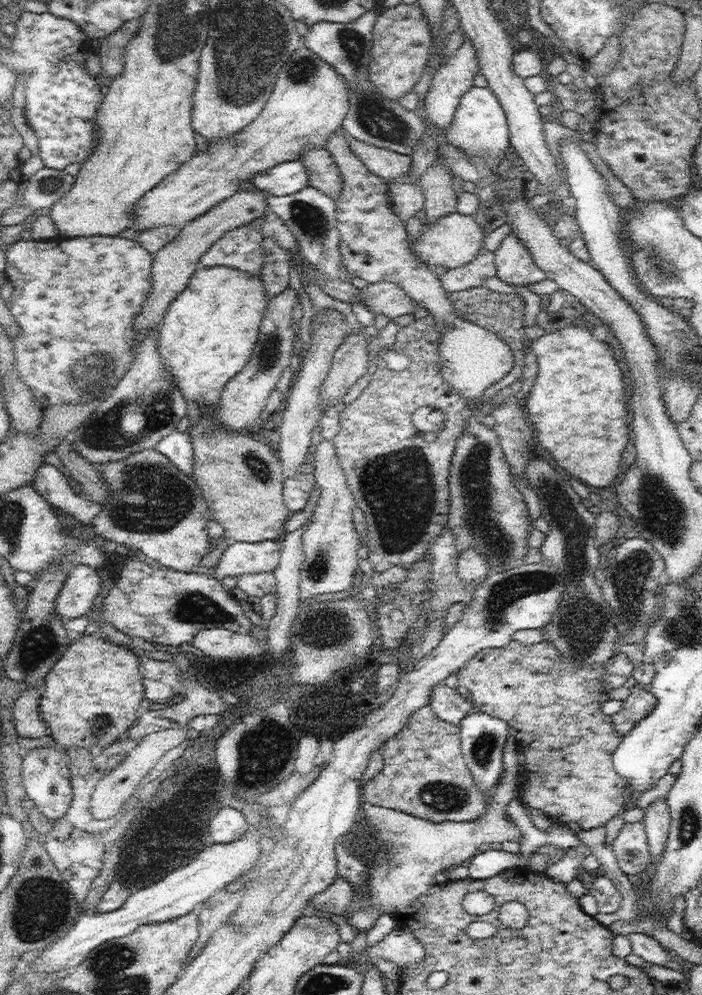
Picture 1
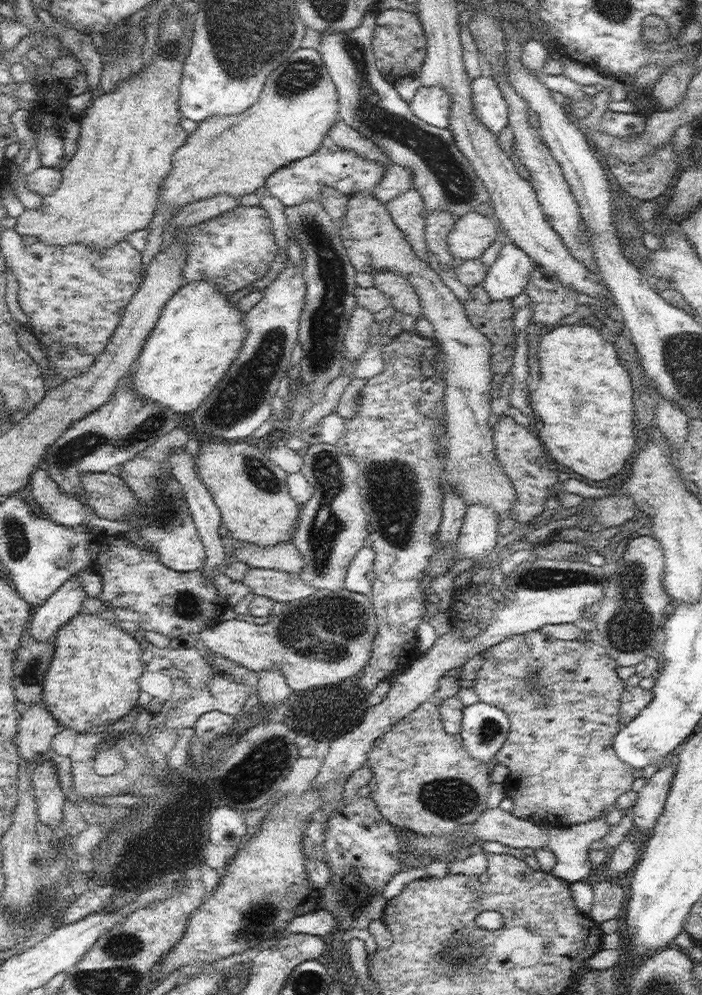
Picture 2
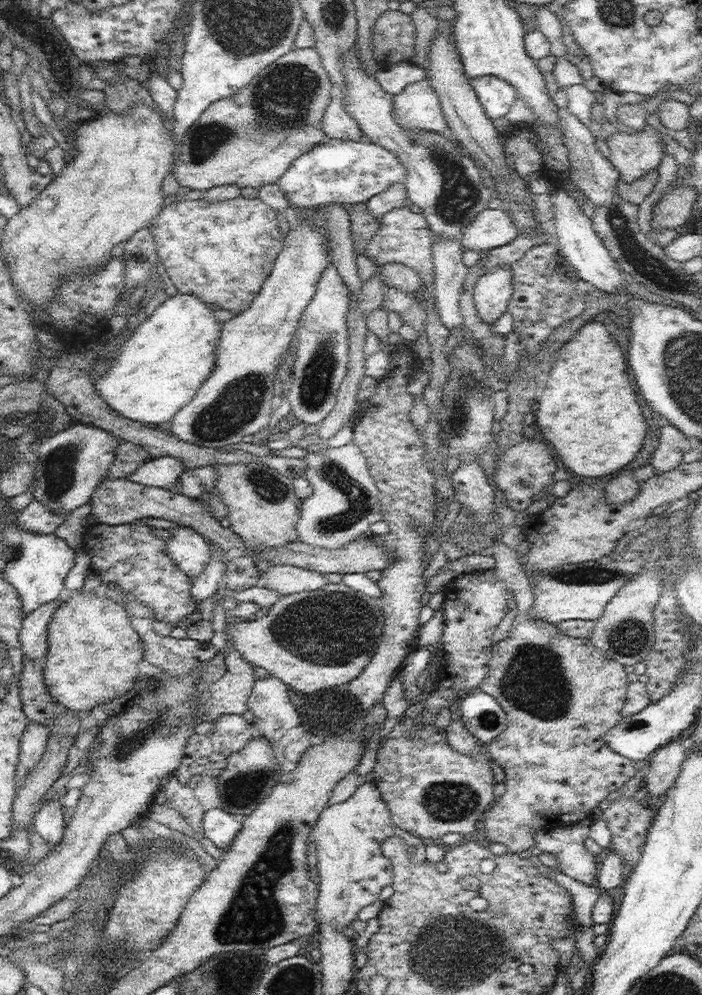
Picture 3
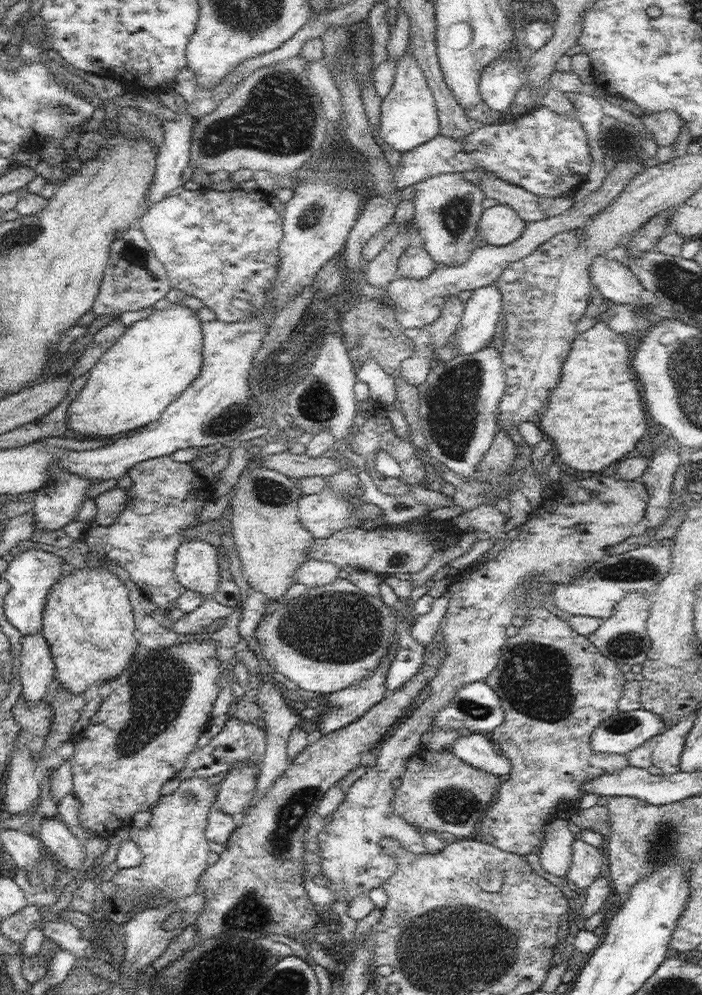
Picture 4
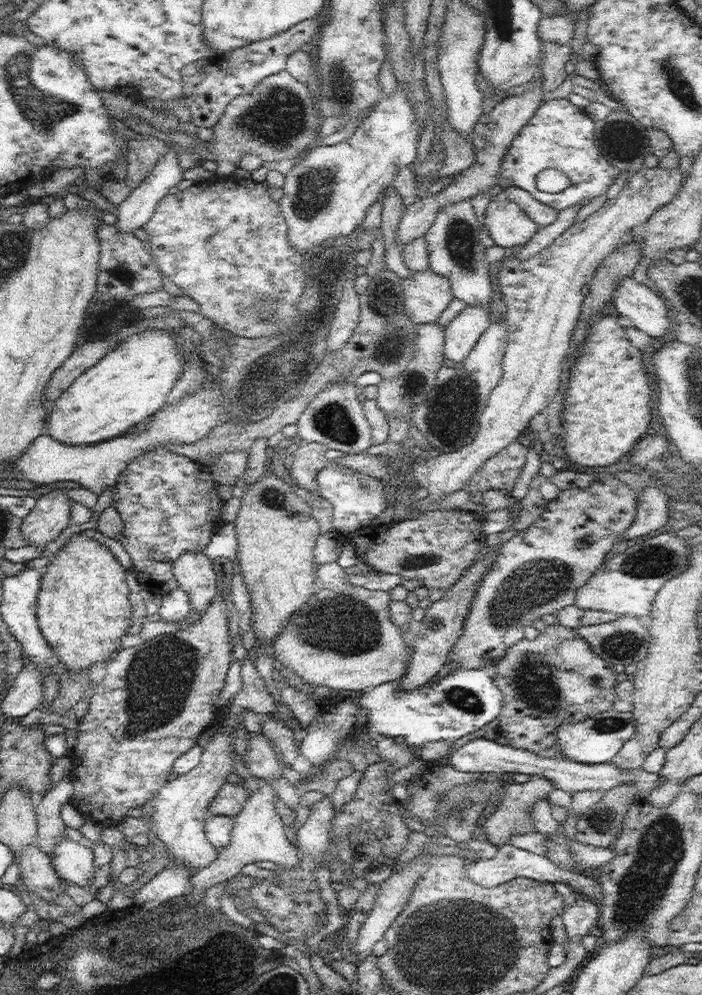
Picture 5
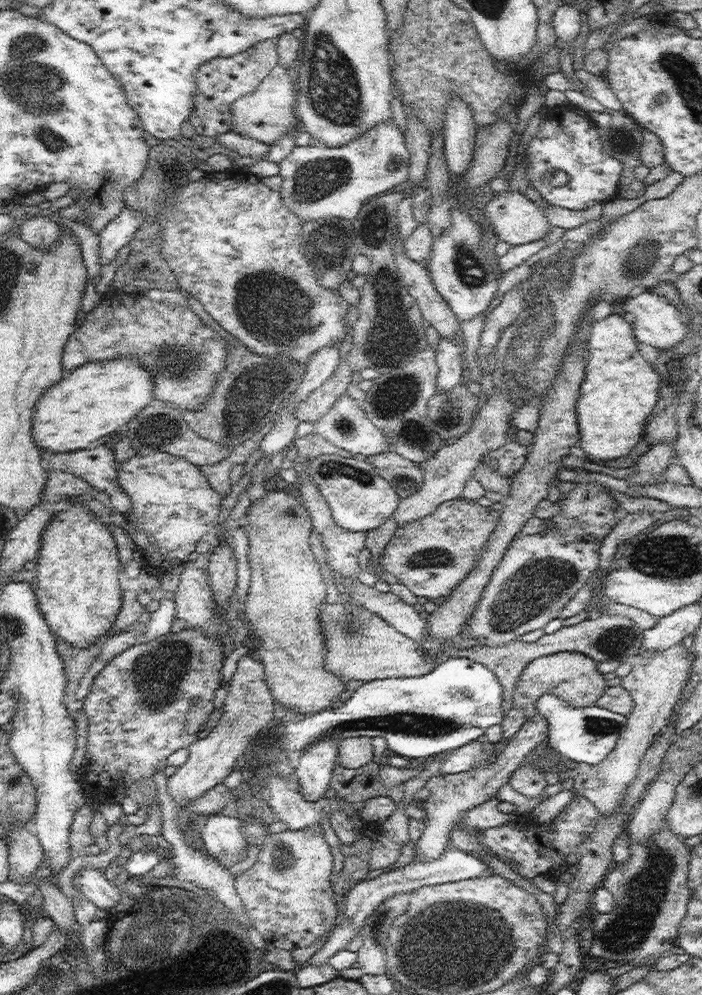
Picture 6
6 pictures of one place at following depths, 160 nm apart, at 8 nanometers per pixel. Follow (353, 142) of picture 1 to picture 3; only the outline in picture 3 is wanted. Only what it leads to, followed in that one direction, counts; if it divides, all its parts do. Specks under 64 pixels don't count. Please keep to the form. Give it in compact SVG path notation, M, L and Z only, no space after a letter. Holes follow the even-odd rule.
M332 92L330 104L325 110L323 131L329 138L344 140L362 140L363 132L359 124L346 112L342 97Z

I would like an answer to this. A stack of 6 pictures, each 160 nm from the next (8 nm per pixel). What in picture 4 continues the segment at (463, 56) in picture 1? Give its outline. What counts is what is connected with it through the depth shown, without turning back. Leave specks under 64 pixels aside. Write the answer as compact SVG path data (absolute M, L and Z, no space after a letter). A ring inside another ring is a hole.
M408 43L406 53L397 61L397 71L392 88L381 102L381 127L376 134L382 137L382 140L386 141L386 144L399 150L402 154L432 140L436 135L440 135L441 131L437 104L435 103L432 89L427 85L426 77L415 58L412 55L412 45Z

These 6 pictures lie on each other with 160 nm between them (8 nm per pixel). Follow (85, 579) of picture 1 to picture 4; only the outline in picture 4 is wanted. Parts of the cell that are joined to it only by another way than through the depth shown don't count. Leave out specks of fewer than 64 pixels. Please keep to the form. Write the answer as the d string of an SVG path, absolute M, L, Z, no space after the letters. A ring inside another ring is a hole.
M42 630L21 637L20 660L21 697L27 705L35 705L50 695L56 682L55 664Z

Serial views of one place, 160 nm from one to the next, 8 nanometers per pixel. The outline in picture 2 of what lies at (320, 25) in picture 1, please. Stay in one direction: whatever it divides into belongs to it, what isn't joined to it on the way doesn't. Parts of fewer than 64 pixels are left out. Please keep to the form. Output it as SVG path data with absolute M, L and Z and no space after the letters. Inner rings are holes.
M366 11L357 29L344 32L328 30L321 34L319 46L316 50L336 85L339 96L339 119L342 119L348 126L355 128L362 136L376 143L394 166L412 169L412 187L421 192L426 210L447 210L458 220L463 214L474 210L479 204L490 202L489 192L472 168L470 161L455 145L451 130L449 128L438 128L420 120L412 112L410 105L402 100L394 85L380 74L372 52L376 19L376 14Z

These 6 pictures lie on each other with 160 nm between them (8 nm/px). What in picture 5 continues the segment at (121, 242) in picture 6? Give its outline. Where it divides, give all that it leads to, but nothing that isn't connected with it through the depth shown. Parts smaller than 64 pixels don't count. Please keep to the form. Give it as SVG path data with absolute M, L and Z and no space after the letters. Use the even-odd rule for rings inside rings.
M170 149L132 193L119 204L116 228L132 233L144 226L154 214L156 205L168 190L184 180L184 169L178 163L178 151Z

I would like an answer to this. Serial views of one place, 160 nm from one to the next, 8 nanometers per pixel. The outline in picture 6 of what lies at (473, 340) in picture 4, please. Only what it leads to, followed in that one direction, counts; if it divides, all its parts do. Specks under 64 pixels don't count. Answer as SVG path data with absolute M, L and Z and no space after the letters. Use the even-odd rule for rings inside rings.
M441 338L435 347L436 362L439 373L436 379L436 390L447 393L463 378L463 342Z

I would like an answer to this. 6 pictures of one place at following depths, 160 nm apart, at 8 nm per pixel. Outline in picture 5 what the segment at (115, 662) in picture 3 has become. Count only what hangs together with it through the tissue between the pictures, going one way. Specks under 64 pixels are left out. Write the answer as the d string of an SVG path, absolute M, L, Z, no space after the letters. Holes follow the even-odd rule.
M83 532L71 536L70 541L50 558L51 564L41 575L41 589L38 595L37 621L40 632L58 654L60 662L68 670L90 669L96 662L108 661L120 648L120 638L131 626L133 607L128 599L126 569L100 542L82 536Z

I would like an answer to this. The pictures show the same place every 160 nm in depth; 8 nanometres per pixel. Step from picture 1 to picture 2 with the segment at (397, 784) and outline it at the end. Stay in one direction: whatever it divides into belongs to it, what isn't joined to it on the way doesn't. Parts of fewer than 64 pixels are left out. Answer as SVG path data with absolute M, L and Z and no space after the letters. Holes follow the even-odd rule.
M430 699L400 720L384 737L376 739L365 766L372 770L372 779L368 784L370 797L377 803L382 817L387 818L399 831L406 829L426 836L450 836L457 826L471 825L487 809L492 784L491 767L470 757L463 746L459 736L446 734L439 706Z

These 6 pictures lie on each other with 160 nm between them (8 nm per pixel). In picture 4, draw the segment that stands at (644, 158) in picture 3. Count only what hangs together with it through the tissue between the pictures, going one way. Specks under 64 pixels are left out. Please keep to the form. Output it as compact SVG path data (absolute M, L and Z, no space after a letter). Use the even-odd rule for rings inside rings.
M628 158L618 160L611 173L605 176L604 182L598 190L589 194L586 198L573 203L572 208L558 214L536 222L529 222L524 227L522 234L506 246L487 245L484 247L476 247L470 258L460 266L449 266L443 268L434 268L434 271L428 278L416 280L403 277L400 280L393 280L388 286L388 296L394 301L396 308L396 320L398 324L405 329L424 329L428 325L432 325L441 314L446 306L450 296L456 296L462 291L474 291L478 288L492 285L493 281L499 279L502 272L508 268L510 264L515 264L518 260L524 259L536 250L536 248L544 245L556 234L585 226L593 215L599 210L612 203L615 198L625 190L626 186L631 183L644 169L644 164L640 159Z

